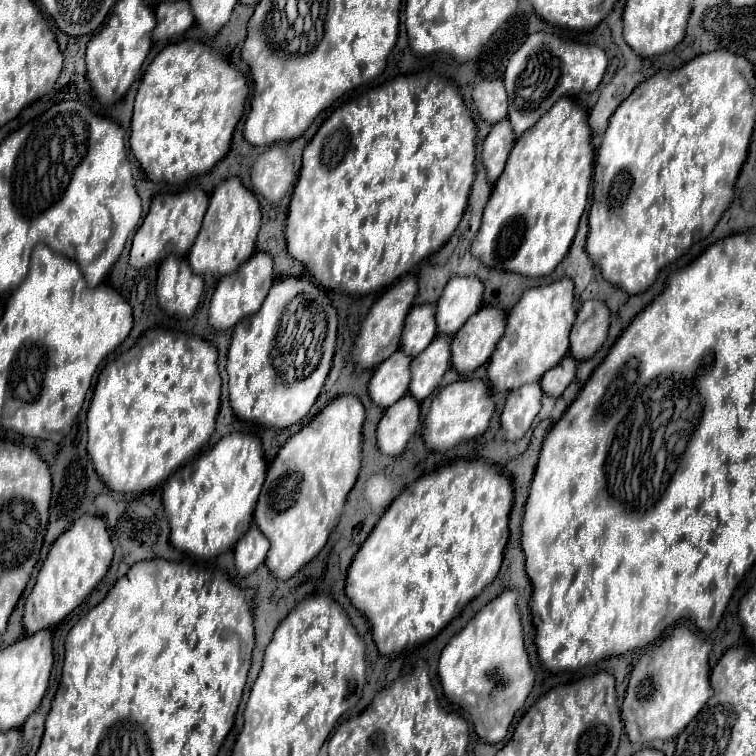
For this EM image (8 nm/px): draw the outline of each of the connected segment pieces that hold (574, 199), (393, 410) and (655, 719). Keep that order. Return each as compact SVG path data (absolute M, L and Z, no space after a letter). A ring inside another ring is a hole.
M561 98L531 130L527 130L527 134L517 138L507 158L507 166L495 182L493 194L483 210L483 222L473 238L471 254L485 266L501 272L517 272L523 276L531 274L531 278L551 274L569 252L569 246L577 234L579 218L587 206L591 174L593 146L587 112L575 100Z
M403 396L389 406L377 426L377 448L385 456L399 456L419 426L419 402Z
M677 628L671 638L639 660L621 706L625 734L633 744L675 738L699 714L713 694L709 686L709 650L707 640L687 628Z

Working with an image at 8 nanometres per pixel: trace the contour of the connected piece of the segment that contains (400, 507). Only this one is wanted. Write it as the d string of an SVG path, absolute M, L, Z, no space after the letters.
M459 460L459 462L453 462L449 466L443 466L435 472L429 472L425 476L421 476L419 480L415 480L413 484L409 484L395 500L393 504L389 506L389 510L381 516L381 520L375 524L375 528L371 530L371 534L367 536L367 540L361 544L361 548L355 552L353 556L353 562L349 566L349 574L347 574L347 580L345 580L345 594L349 596L349 600L353 602L353 606L357 610L361 610L367 618L367 622L371 624L371 634L375 638L375 644L377 644L377 650L385 656L389 654L399 654L403 650L409 650L409 648L415 648L431 638L435 638L455 616L461 614L461 610L473 600L477 598L485 586L489 586L499 570L501 570L501 562L503 562L503 550L505 550L505 544L507 544L507 538L509 538L509 528L507 528L507 522L509 522L509 510L511 510L511 504L513 504L513 484L507 476L503 476L493 464L489 462L483 462L483 460Z

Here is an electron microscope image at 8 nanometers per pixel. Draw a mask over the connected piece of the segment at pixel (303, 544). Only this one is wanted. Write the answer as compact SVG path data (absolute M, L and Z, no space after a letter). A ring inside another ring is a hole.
M345 394L335 398L327 408L323 408L313 422L303 426L293 438L285 442L285 446L279 450L277 458L273 460L257 508L255 508L255 524L259 530L267 536L271 542L271 548L267 552L267 568L269 572L279 580L289 580L295 576L311 558L319 554L319 550L327 544L329 534L333 532L337 520L341 518L341 512L345 508L347 494L351 492L359 468L361 468L361 428L365 420L365 408L357 396Z

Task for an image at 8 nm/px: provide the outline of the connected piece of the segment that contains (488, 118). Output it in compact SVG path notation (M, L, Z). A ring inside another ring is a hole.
M483 80L473 90L473 104L487 124L507 118L507 92L501 80Z

